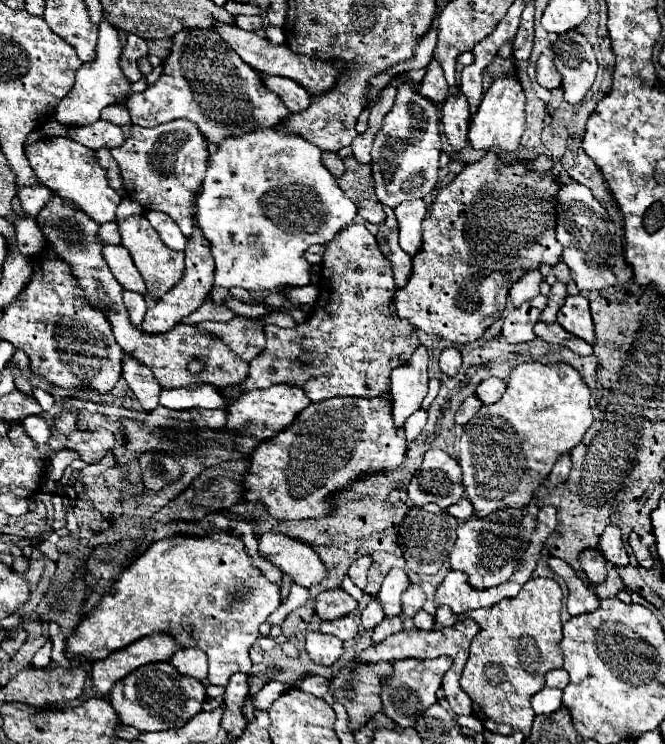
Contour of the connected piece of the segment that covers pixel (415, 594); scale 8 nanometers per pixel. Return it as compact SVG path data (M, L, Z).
M412 584L404 594L402 594L402 614L404 616L414 616L422 604L424 604L426 596L422 592L422 588L418 584Z

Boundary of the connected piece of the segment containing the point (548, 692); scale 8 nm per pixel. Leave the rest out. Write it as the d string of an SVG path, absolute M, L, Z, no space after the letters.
M542 688L532 696L532 708L536 714L552 714L562 706L562 690Z

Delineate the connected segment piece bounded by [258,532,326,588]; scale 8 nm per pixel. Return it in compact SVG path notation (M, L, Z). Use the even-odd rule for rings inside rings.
M262 534L258 552L260 556L268 556L276 568L288 572L304 588L318 584L326 576L326 566L314 546L288 534Z

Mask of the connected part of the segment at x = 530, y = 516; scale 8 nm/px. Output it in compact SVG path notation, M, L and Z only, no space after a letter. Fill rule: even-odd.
M532 500L526 508L502 508L484 518L476 514L466 522L458 522L458 540L450 554L452 570L462 570L468 574L472 586L478 590L486 590L506 582L516 570L516 562L520 562L520 554L528 548L530 536L536 530L538 516L538 500Z

